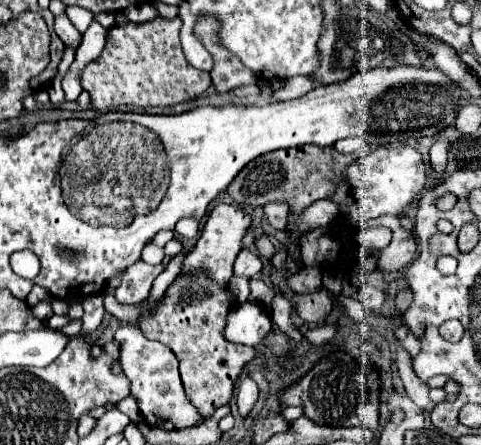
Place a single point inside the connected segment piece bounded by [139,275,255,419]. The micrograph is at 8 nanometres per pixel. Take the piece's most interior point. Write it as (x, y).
(191, 321)

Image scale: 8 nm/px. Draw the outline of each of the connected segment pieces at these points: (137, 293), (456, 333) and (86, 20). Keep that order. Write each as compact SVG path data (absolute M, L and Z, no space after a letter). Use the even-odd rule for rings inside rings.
M143 261L133 263L125 271L125 275L121 279L121 285L115 289L117 301L119 303L125 303L125 305L143 303L149 297L149 293L151 293L151 287L153 287L155 277L163 269L165 269L163 265L147 265Z
M451 319L451 321L445 321L445 323L439 327L439 333L441 333L441 337L447 339L447 341L459 341L459 339L463 337L463 325L461 325L459 321Z
M69 7L69 19L77 27L77 31L85 33L89 29L89 25L93 23L93 13L85 11L81 7Z

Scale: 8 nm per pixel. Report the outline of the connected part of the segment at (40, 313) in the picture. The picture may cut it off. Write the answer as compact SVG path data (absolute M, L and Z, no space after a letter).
M41 301L41 303L37 303L37 307L33 307L31 313L33 313L39 321L46 321L51 317L51 315L53 315L51 301Z

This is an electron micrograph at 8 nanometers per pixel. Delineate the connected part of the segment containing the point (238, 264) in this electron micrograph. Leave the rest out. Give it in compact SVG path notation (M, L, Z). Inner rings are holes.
M243 249L237 259L235 259L235 275L243 275L243 277L255 277L261 271L261 259L253 253L249 253L247 249Z

